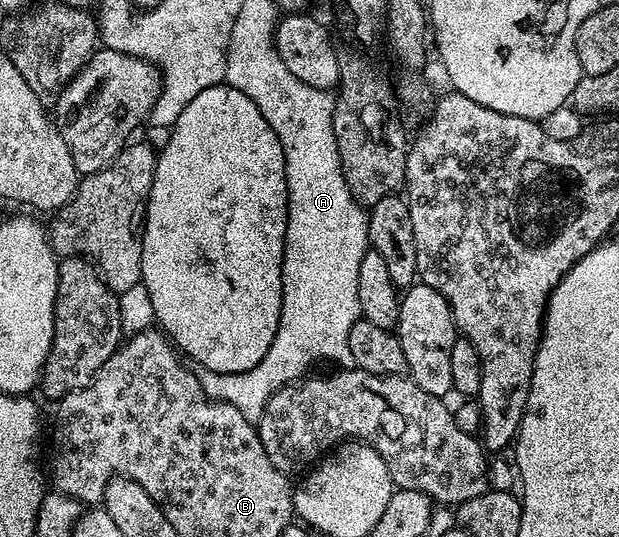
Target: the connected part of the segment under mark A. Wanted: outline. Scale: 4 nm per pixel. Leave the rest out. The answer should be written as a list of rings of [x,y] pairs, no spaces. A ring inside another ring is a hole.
[[[288,69],[230,71],[228,79],[234,79],[234,83],[238,83],[236,89],[240,89],[244,97],[252,97],[252,101],[256,101],[256,109],[264,113],[264,121],[272,125],[272,133],[280,137],[280,149],[284,149],[288,217],[282,258],[282,308],[276,337],[272,337],[272,346],[268,348],[268,353],[264,353],[260,365],[244,373],[202,371],[198,380],[210,399],[236,405],[236,409],[240,409],[244,417],[257,421],[264,413],[270,398],[286,384],[301,380],[309,372],[306,370],[313,365],[314,359],[326,359],[329,355],[349,356],[348,333],[355,321],[362,318],[358,284],[360,261],[364,261],[370,247],[368,211],[363,204],[354,200],[340,169],[340,153],[336,149],[336,137],[332,133],[334,95],[329,90],[313,88],[312,85],[300,81]]]

